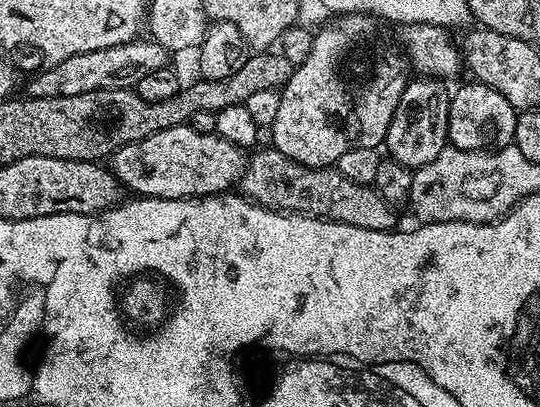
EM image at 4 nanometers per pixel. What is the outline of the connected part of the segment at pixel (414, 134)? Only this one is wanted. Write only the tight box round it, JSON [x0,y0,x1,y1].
[384,76,451,170]

